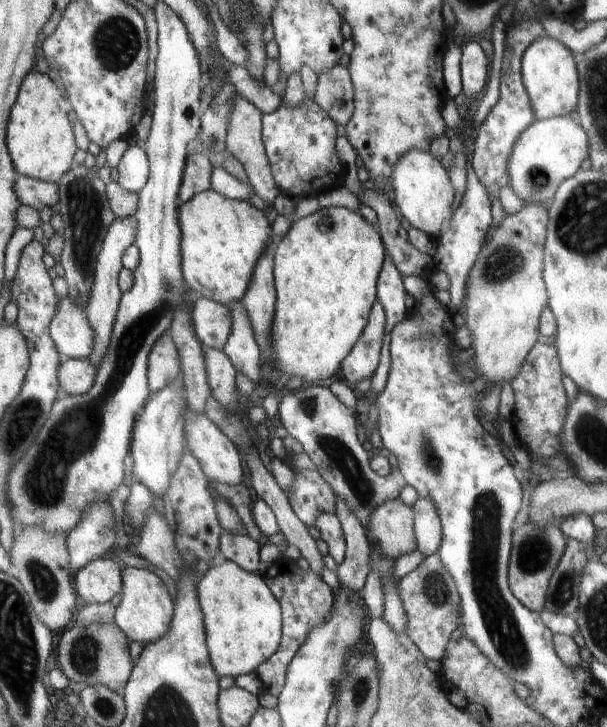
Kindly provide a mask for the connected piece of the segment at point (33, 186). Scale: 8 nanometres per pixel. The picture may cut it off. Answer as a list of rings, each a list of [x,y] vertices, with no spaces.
[[[20,173],[15,174],[13,189],[20,205],[28,205],[39,211],[46,206],[52,208],[59,201],[57,183],[49,183]]]

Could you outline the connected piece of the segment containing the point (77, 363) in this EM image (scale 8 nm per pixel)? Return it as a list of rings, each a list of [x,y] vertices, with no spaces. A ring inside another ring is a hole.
[[[66,359],[60,365],[59,379],[63,394],[87,393],[95,382],[96,368],[88,359]]]

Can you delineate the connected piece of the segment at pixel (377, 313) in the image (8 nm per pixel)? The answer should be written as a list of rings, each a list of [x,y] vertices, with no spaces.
[[[379,298],[376,300],[376,310],[371,311],[372,322],[367,322],[368,330],[363,330],[364,338],[359,338],[360,346],[356,346],[356,350],[351,350],[352,354],[348,353],[342,360],[342,374],[348,382],[358,382],[371,377],[380,360],[380,348],[387,318]]]

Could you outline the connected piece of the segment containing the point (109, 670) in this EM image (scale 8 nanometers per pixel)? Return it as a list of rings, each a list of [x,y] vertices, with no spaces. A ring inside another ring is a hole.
[[[93,622],[84,626],[71,624],[58,642],[55,664],[74,684],[86,682],[88,685],[104,685],[120,694],[133,669],[129,645],[130,639],[116,623]]]

